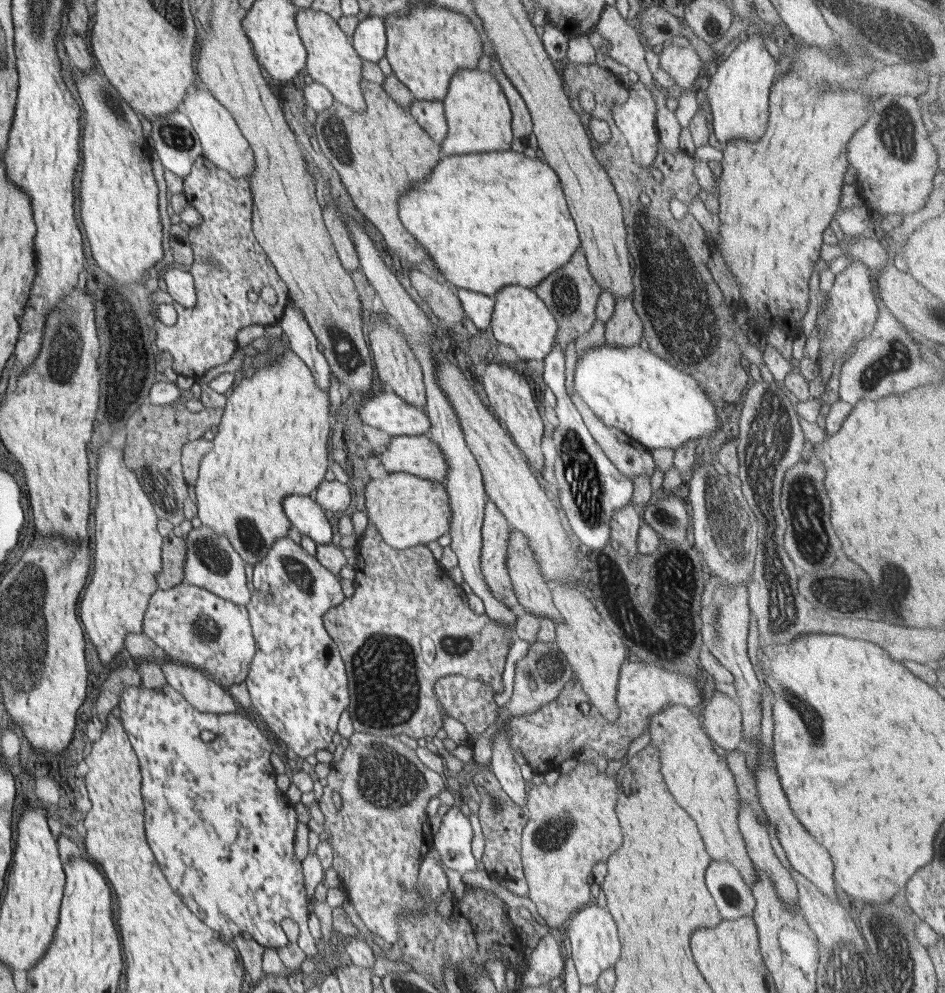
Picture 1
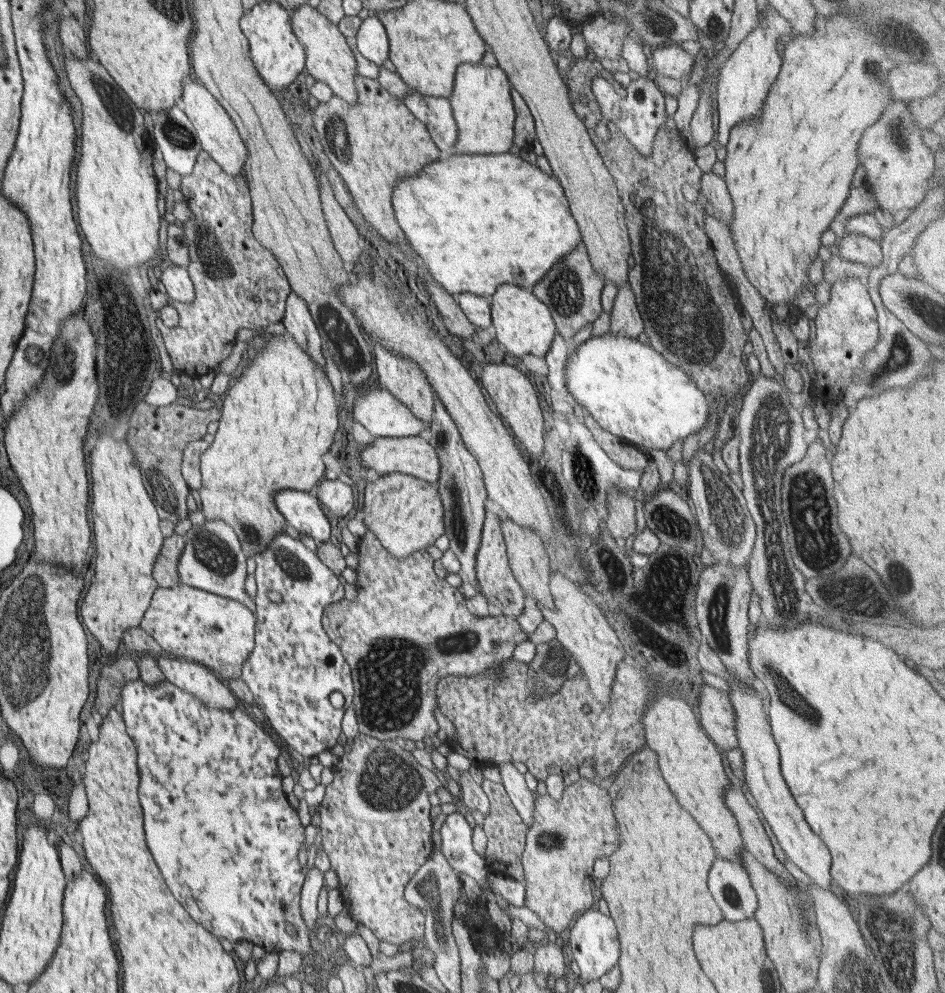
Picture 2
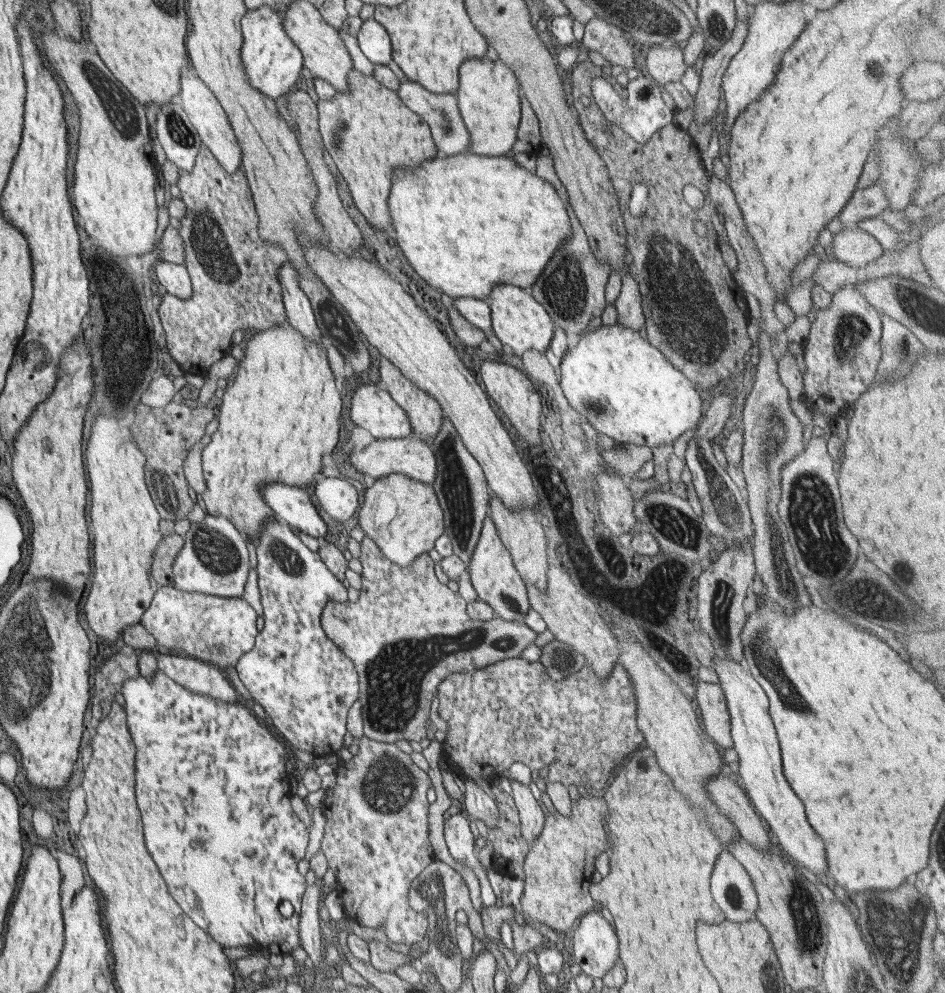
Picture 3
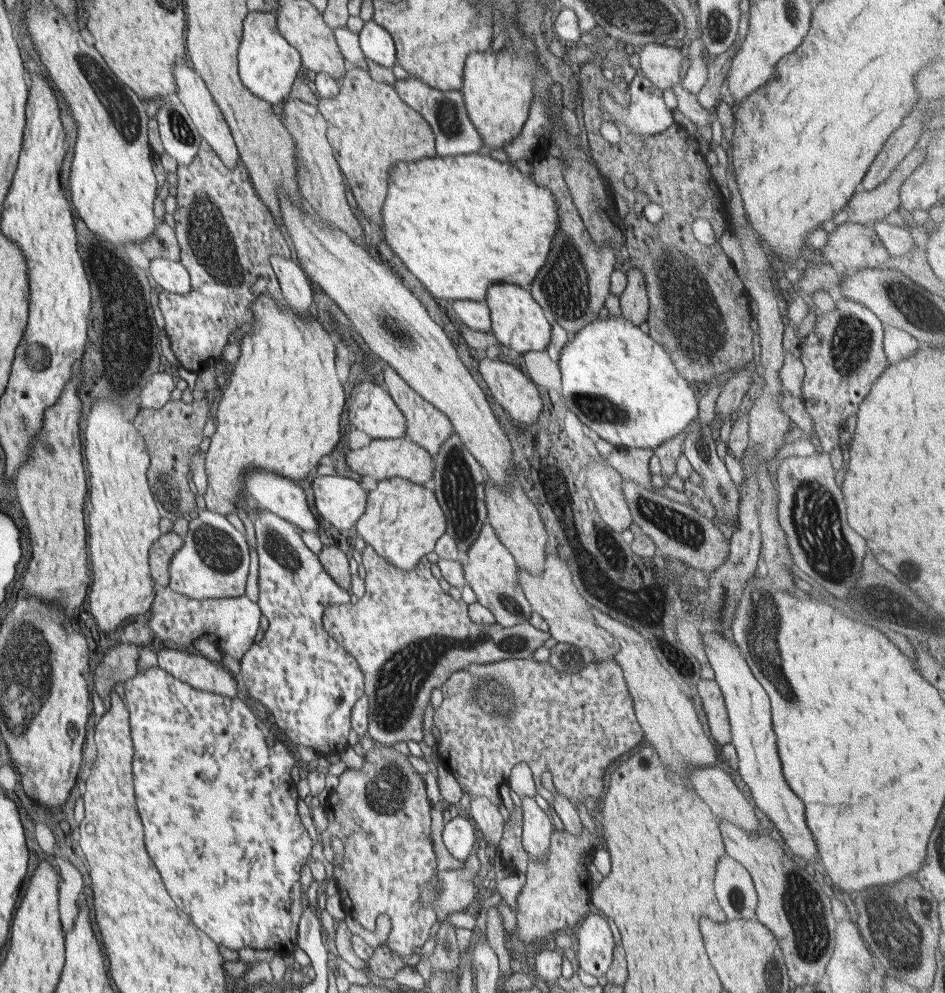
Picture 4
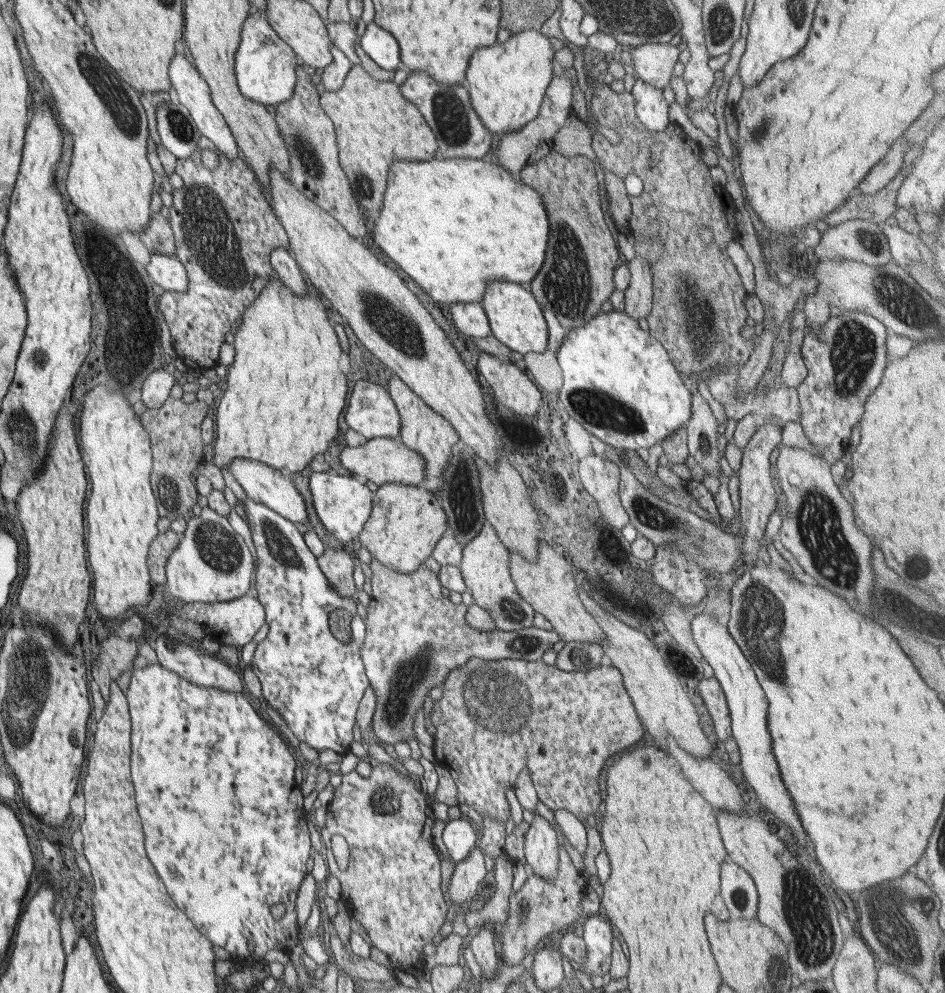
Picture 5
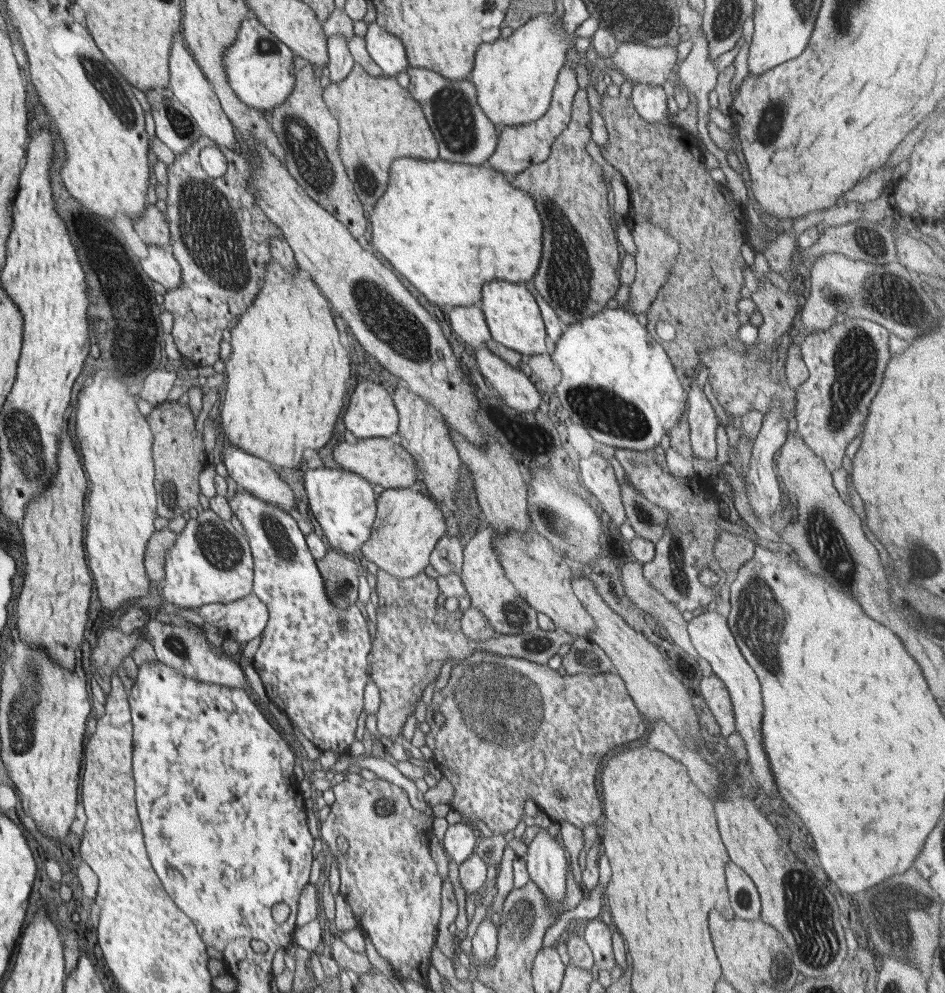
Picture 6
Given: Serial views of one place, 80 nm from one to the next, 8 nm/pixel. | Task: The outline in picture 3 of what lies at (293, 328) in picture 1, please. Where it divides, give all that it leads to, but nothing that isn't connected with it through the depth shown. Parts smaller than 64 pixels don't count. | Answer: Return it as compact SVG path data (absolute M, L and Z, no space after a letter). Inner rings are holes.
M292 263L279 266L279 281L283 288L283 303L287 312L287 322L307 339L320 343L321 332L318 328L313 306L308 295L301 290L299 274Z

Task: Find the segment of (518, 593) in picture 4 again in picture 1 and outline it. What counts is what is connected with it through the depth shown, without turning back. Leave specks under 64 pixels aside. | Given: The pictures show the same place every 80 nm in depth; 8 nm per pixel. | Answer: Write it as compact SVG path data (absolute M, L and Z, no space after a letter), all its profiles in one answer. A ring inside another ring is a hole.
M488 498L481 530L481 573L492 596L519 615L522 606L507 569L507 546L511 530L506 518Z

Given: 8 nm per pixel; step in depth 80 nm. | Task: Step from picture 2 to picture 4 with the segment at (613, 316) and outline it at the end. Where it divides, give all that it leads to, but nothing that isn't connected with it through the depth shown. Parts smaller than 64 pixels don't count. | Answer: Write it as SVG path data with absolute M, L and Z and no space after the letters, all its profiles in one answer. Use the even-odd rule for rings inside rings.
M631 267L627 271L627 285L619 296L622 316L635 325L647 322L649 317L649 298L645 276L640 267Z

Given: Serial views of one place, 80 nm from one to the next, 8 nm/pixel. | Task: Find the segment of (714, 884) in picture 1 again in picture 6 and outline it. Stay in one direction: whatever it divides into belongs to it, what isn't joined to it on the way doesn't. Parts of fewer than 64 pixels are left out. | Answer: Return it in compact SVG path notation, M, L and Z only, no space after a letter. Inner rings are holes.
M732 863L726 864L724 868L726 884L728 884L728 898L735 917L743 920L761 919L761 900L754 882L748 874Z

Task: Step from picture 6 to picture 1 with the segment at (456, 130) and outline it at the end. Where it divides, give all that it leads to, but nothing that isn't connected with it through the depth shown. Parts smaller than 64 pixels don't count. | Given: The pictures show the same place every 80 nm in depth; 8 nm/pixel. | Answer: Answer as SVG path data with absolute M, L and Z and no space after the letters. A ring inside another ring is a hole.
M415 98L408 109L416 122L432 137L432 140L439 145L443 144L448 134L443 101Z

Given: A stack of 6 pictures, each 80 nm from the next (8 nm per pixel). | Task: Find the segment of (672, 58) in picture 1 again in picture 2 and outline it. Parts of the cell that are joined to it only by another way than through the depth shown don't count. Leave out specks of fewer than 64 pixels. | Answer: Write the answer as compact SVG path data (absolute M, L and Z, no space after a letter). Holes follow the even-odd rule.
M680 44L659 46L651 55L653 68L660 76L668 76L679 84L685 84L692 72L694 59Z

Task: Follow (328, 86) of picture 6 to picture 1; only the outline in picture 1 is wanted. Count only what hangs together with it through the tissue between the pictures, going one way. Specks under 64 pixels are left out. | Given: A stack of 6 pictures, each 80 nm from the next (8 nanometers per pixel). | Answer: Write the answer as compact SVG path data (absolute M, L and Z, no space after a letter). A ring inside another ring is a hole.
M361 80L361 91L366 103L364 112L354 112L340 101L334 101L326 110L318 111L314 122L317 141L322 152L350 193L356 208L384 237L398 256L417 265L424 262L438 280L442 276L426 249L419 244L399 219L399 196L412 184L432 174L440 160L441 146L416 122L409 109L399 105L380 83Z

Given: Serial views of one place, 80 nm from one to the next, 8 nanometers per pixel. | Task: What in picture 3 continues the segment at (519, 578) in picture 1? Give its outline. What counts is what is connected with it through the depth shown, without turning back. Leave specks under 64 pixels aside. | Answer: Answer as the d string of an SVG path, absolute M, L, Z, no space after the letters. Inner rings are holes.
M490 494L489 500L492 523L497 528L502 544L510 551L516 570L520 573L521 579L526 584L536 585L542 592L545 591L549 569L548 556L546 555L546 536L540 520L539 514L534 514L534 510L526 508L520 512L508 510L494 494Z

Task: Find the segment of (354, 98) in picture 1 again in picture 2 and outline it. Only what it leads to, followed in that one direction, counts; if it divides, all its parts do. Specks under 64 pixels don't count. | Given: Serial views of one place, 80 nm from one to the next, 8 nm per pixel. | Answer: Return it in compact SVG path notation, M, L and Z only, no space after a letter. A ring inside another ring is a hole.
M308 3L298 5L291 11L292 30L298 42L305 50L305 67L315 81L325 82L336 96L354 104L357 101L357 90L354 77L357 74L357 62L349 41L342 35L337 25L334 25L318 9Z

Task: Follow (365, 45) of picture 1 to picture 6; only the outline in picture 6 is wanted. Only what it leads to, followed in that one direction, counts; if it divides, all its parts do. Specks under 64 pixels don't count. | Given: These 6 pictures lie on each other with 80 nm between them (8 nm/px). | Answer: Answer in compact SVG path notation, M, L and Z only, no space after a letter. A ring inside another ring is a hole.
M376 22L368 26L366 48L386 76L395 77L409 67L406 47L400 38L386 32Z

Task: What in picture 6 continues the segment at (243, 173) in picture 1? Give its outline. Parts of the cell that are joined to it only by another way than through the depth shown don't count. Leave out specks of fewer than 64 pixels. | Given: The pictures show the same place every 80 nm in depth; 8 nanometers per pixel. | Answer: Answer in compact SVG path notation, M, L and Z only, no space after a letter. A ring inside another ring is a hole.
M176 34L169 54L169 87L173 96L178 103L191 112L199 134L204 134L214 140L216 146L221 149L226 147L233 151L239 149L235 126L226 116L213 86L202 72L195 58L186 50L186 46L184 46L184 42L181 42L180 36L181 34Z

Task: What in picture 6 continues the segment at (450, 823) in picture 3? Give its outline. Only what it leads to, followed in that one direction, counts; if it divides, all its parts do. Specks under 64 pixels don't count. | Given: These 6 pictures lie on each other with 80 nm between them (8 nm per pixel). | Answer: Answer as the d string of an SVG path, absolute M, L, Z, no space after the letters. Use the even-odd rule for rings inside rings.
M463 821L447 828L442 842L448 857L457 865L464 863L475 853L477 836L474 835L474 831L475 827Z

